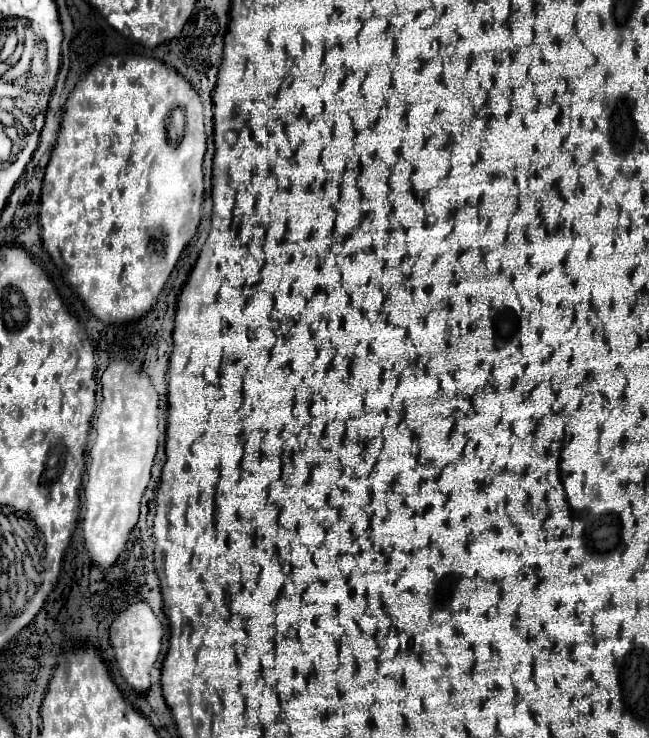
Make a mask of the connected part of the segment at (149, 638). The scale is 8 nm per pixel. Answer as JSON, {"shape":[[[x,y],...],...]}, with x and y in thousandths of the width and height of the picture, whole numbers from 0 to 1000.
{"shape":[[[205,817],[186,833],[180,833],[180,839],[168,850],[168,866],[177,882],[183,909],[190,920],[214,939],[223,939],[233,931],[230,909],[248,882],[248,863],[251,863],[251,847],[227,817]]]}

